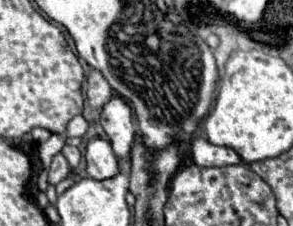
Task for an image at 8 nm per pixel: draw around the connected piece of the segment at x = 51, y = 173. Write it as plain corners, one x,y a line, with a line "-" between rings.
56,153
54,159
52,159
52,165
50,165
50,169
48,169
48,181
50,181
52,185
56,185
56,183
60,183
68,173
70,173
70,165
68,165
66,157
64,157
62,153

